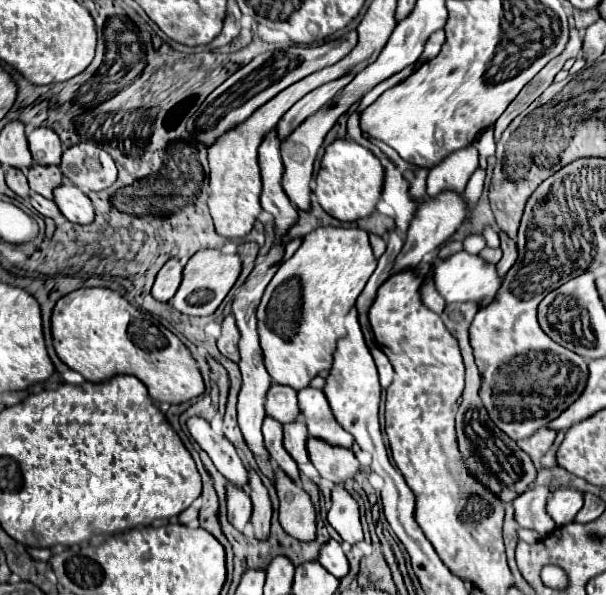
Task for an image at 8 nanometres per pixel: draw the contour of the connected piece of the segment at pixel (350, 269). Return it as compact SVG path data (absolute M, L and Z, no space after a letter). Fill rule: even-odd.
M324 226L316 228L308 236L304 236L302 246L296 250L292 258L288 258L272 282L268 284L262 302L258 306L258 336L264 352L264 364L268 374L278 384L288 384L294 390L302 390L308 382L322 370L328 370L332 364L332 354L336 342L346 334L344 318L346 312L354 306L358 294L364 290L368 278L376 270L376 258L372 254L372 246L368 242L368 234L362 228L340 228L340 226ZM290 270L298 270L304 284L304 310L300 316L300 328L294 340L284 340L274 334L266 322L266 304L276 286L280 286L286 278L290 278Z

